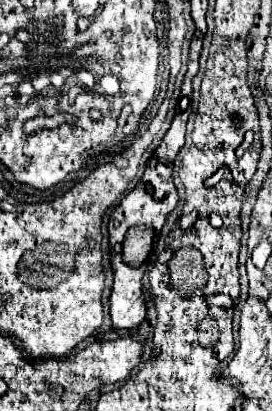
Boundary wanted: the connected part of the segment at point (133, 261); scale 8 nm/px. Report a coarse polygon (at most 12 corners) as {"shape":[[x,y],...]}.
{"shape":[[134,226],[126,232],[122,256],[140,266],[154,244],[154,228]]}

